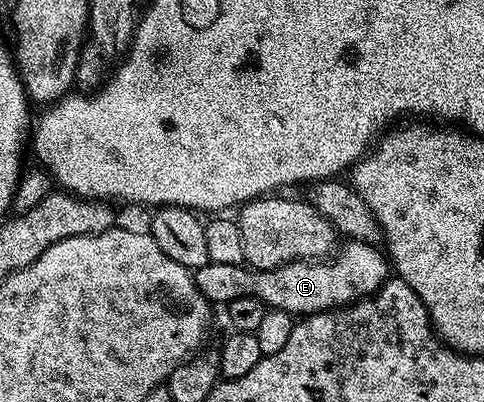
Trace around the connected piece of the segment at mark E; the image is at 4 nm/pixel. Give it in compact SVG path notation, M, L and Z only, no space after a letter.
M355 241L345 242L335 254L323 261L288 263L273 271L254 271L244 265L217 263L207 263L194 271L196 287L213 305L226 305L238 297L253 295L269 309L288 311L293 317L313 315L357 303L367 295L373 295L389 277L390 263L385 252L371 243Z

